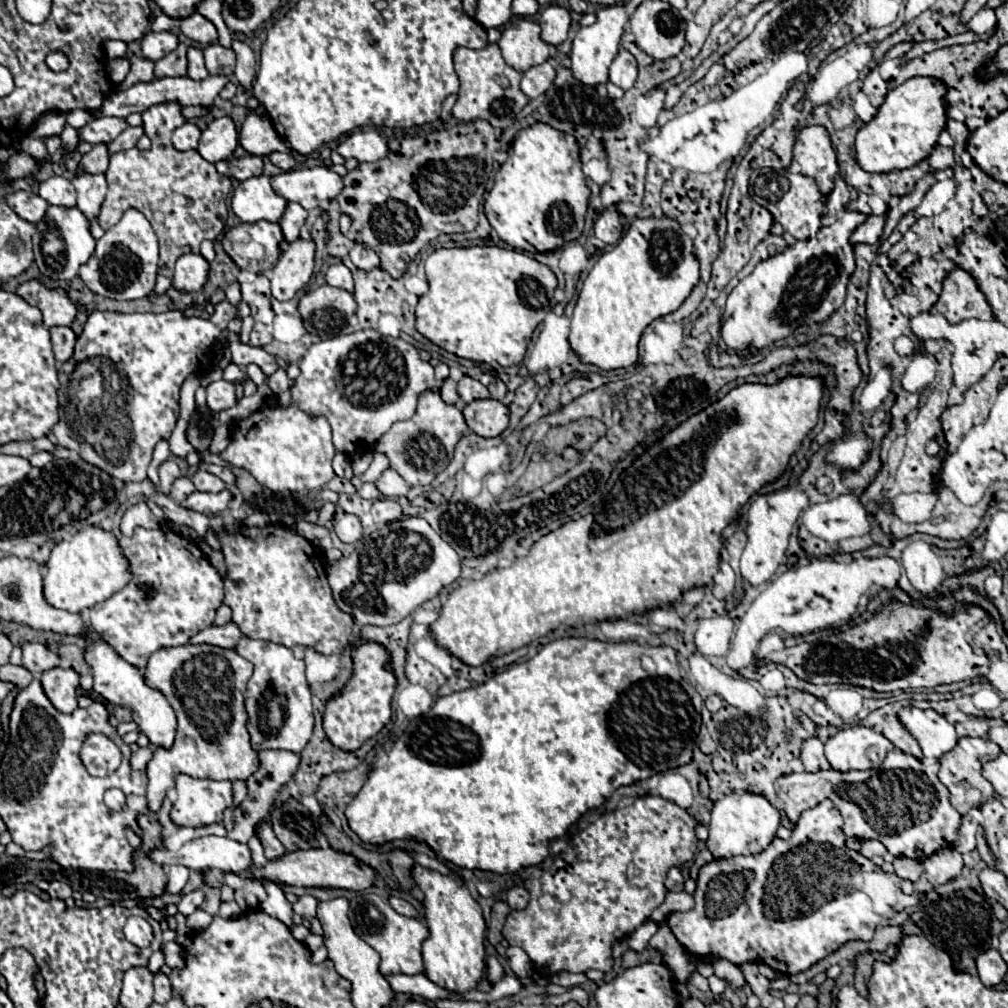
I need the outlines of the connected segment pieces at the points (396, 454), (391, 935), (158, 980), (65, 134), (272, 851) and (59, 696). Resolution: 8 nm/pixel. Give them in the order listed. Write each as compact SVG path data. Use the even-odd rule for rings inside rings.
M425 392L419 398L417 410L409 420L397 422L391 430L375 444L375 450L389 456L391 468L399 472L409 486L427 486L433 478L447 468L453 458L455 444L467 430L465 418L457 406L449 406L435 392Z
M363 892L351 900L349 908L349 920L353 930L381 956L379 970L383 976L391 974L423 974L423 956L421 956L421 944L429 938L429 928L423 920L407 918L403 914L397 914L387 902L381 902L377 894Z
M159 972L159 974L155 974L153 984L155 984L155 1002L165 1004L165 1002L171 998L171 994L173 994L173 988L171 988L169 978Z
M65 126L61 134L55 136L45 136L43 138L45 146L47 146L47 162L51 164L59 164L67 154L73 154L79 146L79 132L73 126Z
M263 820L259 822L259 838L261 838L261 844L263 844L263 848L265 848L267 860L277 860L277 856L283 856L283 854L287 852L285 846L283 846L283 844L277 840L277 836L273 834L271 826L265 824Z
M51 668L49 672L41 674L41 684L43 684L43 690L49 696L51 704L59 712L73 712L73 710L77 710L79 674L75 670Z

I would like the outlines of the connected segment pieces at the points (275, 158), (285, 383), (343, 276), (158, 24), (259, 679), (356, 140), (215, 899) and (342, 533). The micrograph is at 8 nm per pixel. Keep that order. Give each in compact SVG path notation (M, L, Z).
M271 152L269 154L269 158L271 158L271 162L275 164L275 166L279 166L281 170L291 170L293 166L295 166L295 160L293 160L293 156L291 154L287 154L287 152Z
M279 368L279 370L269 378L269 386L271 386L271 390L275 390L275 394L277 394L277 390L289 390L289 378L287 378L287 374L285 374L283 368Z
M343 262L329 266L325 280L329 286L337 286L337 288L343 288L347 292L353 292L353 276L351 276L351 270Z
M161 14L161 16L157 16L151 22L151 30L153 32L173 32L173 34L179 34L179 20L171 18L167 14Z
M243 636L235 652L253 662L255 672L247 682L247 732L253 750L291 750L301 752L313 734L311 690L305 680L305 662L293 654L293 648L283 644L253 640Z
M357 130L337 146L343 158L357 158L359 162L377 162L387 156L387 136L377 130Z
M219 888L209 890L209 898L201 904L201 908L207 910L207 912L217 912L219 910Z
M343 514L343 516L339 516L339 518L333 522L333 530L335 530L335 534L339 536L339 540L345 542L345 544L359 542L359 540L361 540L361 534L363 534L359 518L353 516L353 514Z

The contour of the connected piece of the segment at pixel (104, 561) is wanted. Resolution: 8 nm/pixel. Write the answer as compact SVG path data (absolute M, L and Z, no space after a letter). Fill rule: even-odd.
M89 526L77 532L71 540L63 540L53 548L51 558L45 564L43 594L47 604L55 608L67 612L81 612L83 608L91 608L93 604L107 600L129 580L131 574L127 572L127 560L121 554L115 536L101 528Z

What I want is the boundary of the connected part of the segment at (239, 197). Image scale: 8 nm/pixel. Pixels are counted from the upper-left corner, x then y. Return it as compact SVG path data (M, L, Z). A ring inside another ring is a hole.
M261 174L243 180L233 190L231 208L241 218L241 222L255 224L257 220L267 220L275 224L287 210L287 200L277 196L277 192L273 192L271 178Z

